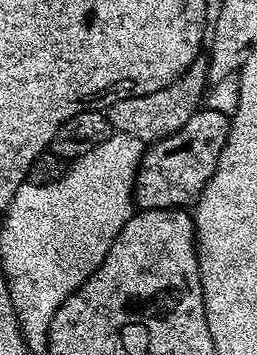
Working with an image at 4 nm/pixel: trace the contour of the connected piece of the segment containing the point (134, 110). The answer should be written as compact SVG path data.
M202 56L194 60L189 71L175 79L167 88L159 88L159 92L151 92L143 96L120 98L109 103L107 113L109 122L118 134L135 136L140 142L152 144L179 132L195 112L202 109L207 93L207 75L209 59Z

